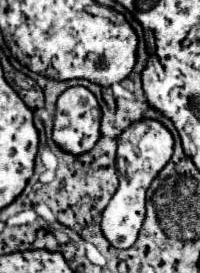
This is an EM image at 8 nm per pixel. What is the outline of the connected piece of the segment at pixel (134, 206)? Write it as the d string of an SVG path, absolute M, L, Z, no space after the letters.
M144 119L138 123L132 123L122 135L120 135L120 145L118 145L118 163L122 171L128 173L118 173L120 187L110 199L108 207L102 213L102 231L104 237L118 249L128 249L134 245L138 231L144 221L144 201L146 201L146 189L150 187L152 179L160 173L160 169L170 161L172 157L172 135L170 131L154 119Z

